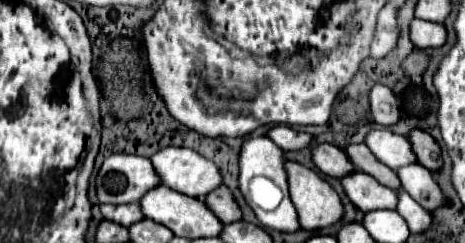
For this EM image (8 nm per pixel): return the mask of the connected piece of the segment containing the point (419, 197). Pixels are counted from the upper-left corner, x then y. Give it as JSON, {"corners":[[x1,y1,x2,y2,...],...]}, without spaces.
{"corners":[[414,163,414,165,400,167,396,173,402,181,402,189,414,201,418,201,426,211,432,213,436,207,444,205,444,193,440,191,438,183,434,181,432,173,426,167]]}

